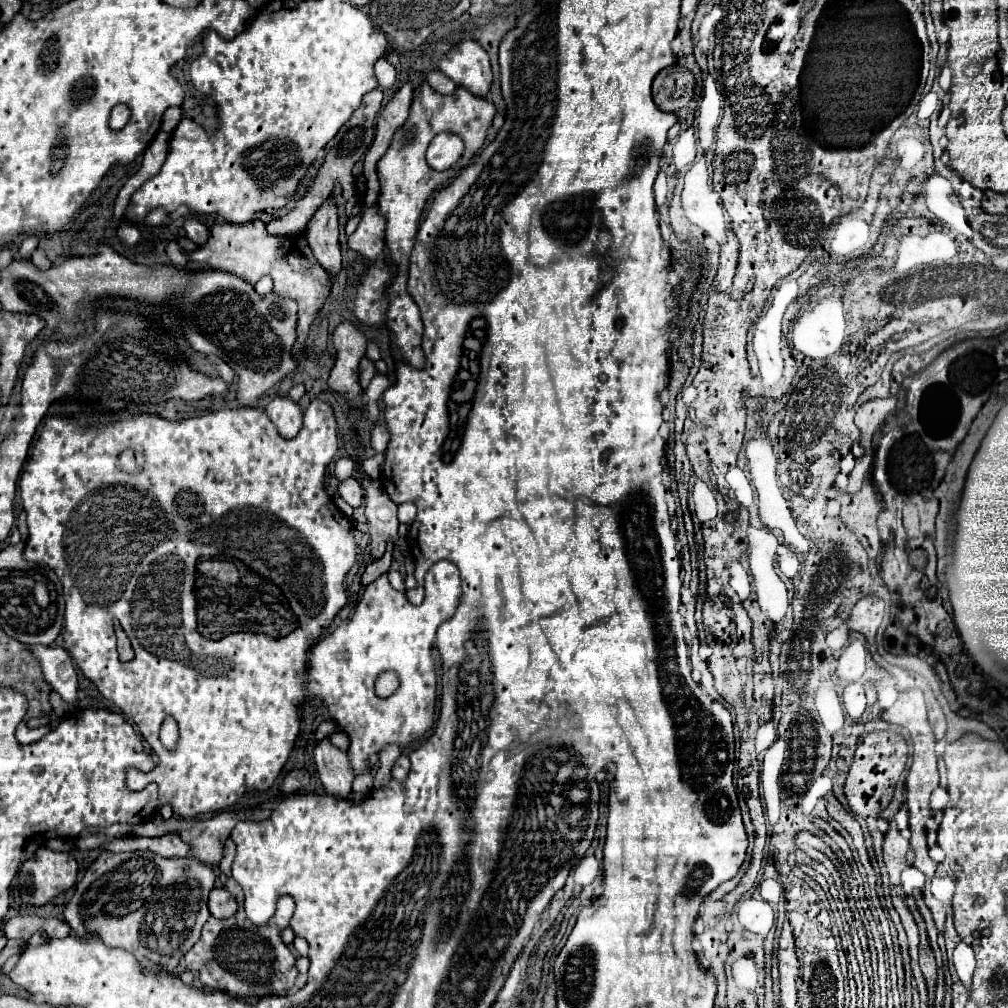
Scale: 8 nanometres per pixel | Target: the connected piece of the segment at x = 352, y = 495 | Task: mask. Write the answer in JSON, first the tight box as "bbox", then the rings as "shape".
{"bbox":[336,478,364,508],"shape":[[[348,478],[348,480],[340,482],[338,488],[336,488],[336,492],[338,492],[338,496],[340,496],[346,504],[350,504],[352,508],[358,508],[358,506],[362,504],[364,492],[362,492],[362,486],[360,486],[360,482],[358,482],[356,478]]]}

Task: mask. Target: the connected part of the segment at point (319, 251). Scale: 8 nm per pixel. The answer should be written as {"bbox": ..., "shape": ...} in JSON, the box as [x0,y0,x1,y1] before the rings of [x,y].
{"bbox":[306,200,342,274],"shape":[[[326,200],[324,206],[318,208],[314,218],[308,222],[306,232],[314,258],[326,272],[338,274],[342,270],[342,254],[338,244],[338,214],[332,200]]]}

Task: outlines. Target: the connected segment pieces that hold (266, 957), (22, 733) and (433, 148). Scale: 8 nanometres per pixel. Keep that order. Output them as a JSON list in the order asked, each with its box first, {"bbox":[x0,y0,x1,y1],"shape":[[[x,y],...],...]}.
[{"bbox":[184,838,296,998],"shape":[[[228,838],[224,844],[224,856],[220,862],[220,870],[226,872],[224,888],[234,892],[234,898],[238,902],[238,912],[232,918],[216,920],[208,918],[208,922],[202,928],[200,940],[184,954],[184,968],[198,974],[200,982],[204,986],[228,992],[232,996],[242,998],[264,998],[270,994],[286,992],[294,986],[296,980],[296,958],[288,950],[286,944],[280,940],[280,930],[274,930],[272,926],[254,926],[248,922],[242,906],[242,888],[234,878],[230,876],[230,866],[236,854],[236,844]]]},{"bbox":[18,720,51,744],"shape":[[[24,720],[24,722],[18,726],[18,740],[20,740],[20,744],[30,744],[30,742],[40,740],[40,738],[45,736],[50,730],[51,728],[49,726],[42,726],[36,730],[28,730],[26,720]]]},{"bbox":[426,134,462,170],"shape":[[[438,134],[429,144],[426,160],[434,170],[448,170],[462,156],[462,140],[456,134]]]}]

